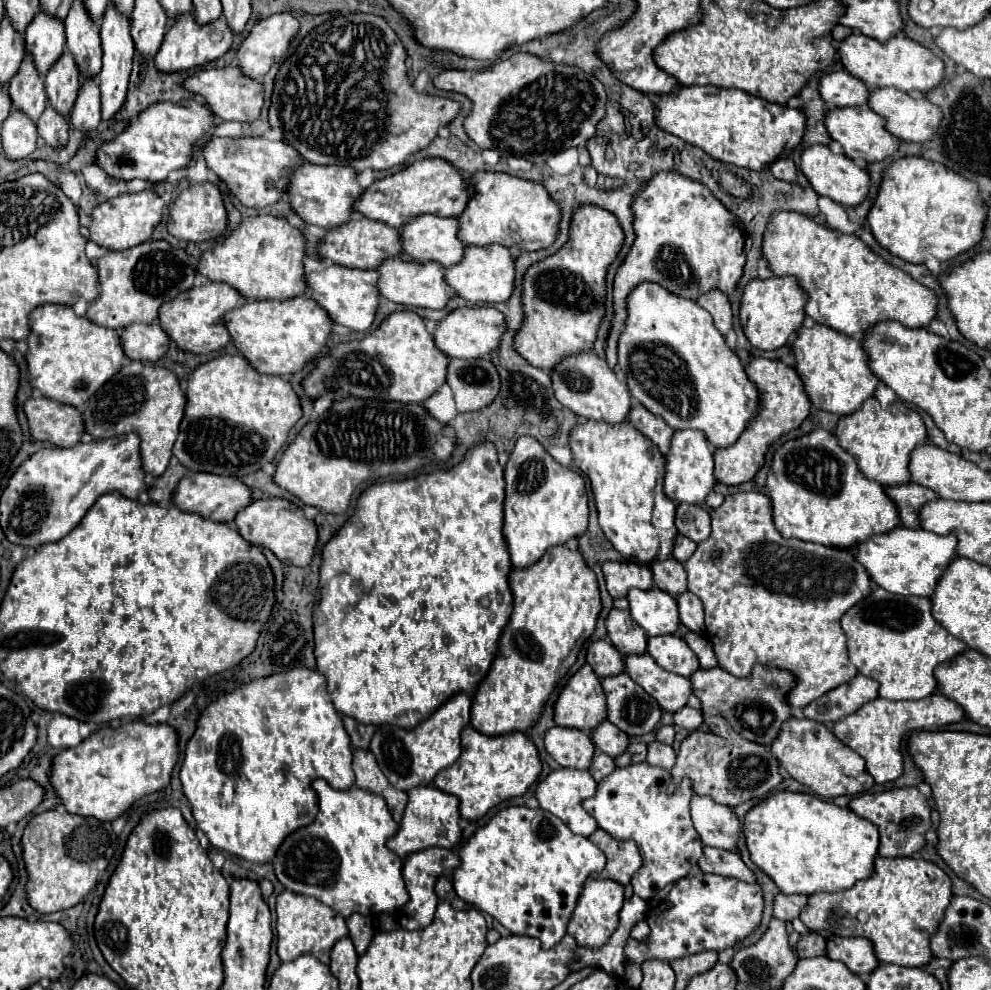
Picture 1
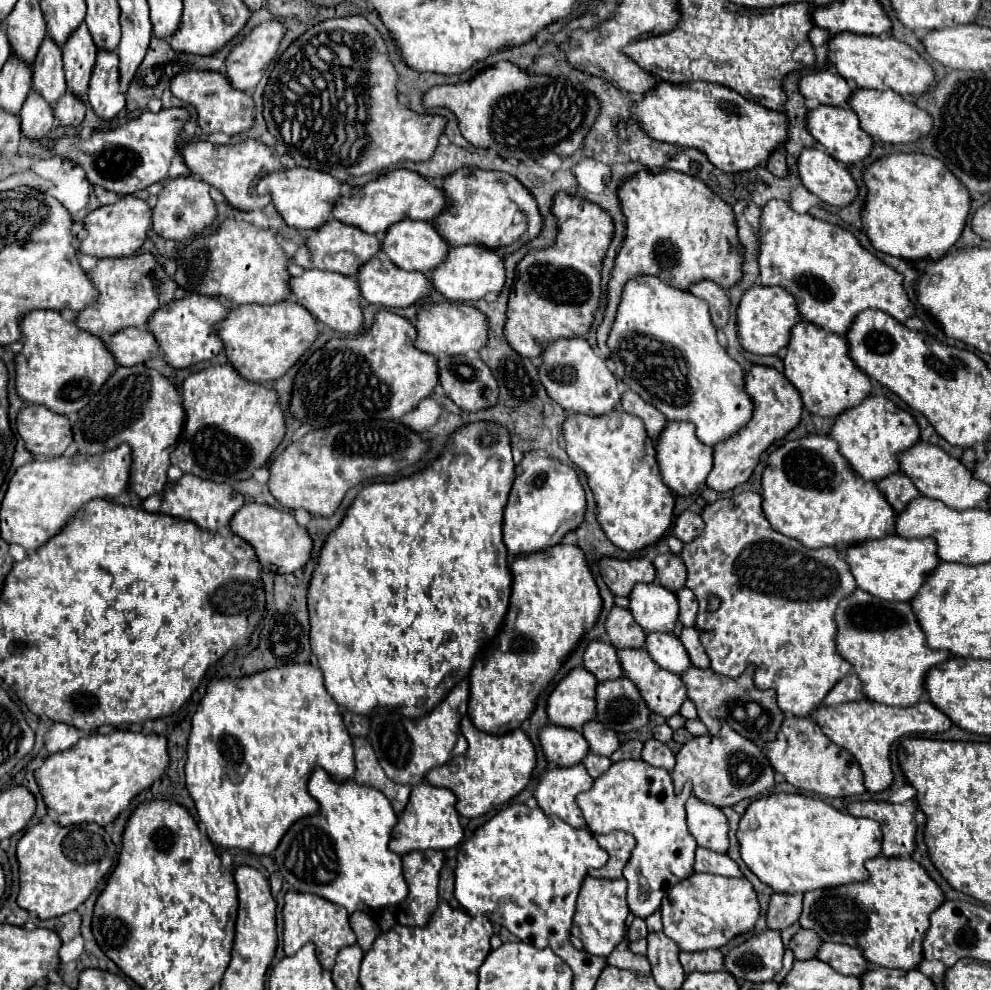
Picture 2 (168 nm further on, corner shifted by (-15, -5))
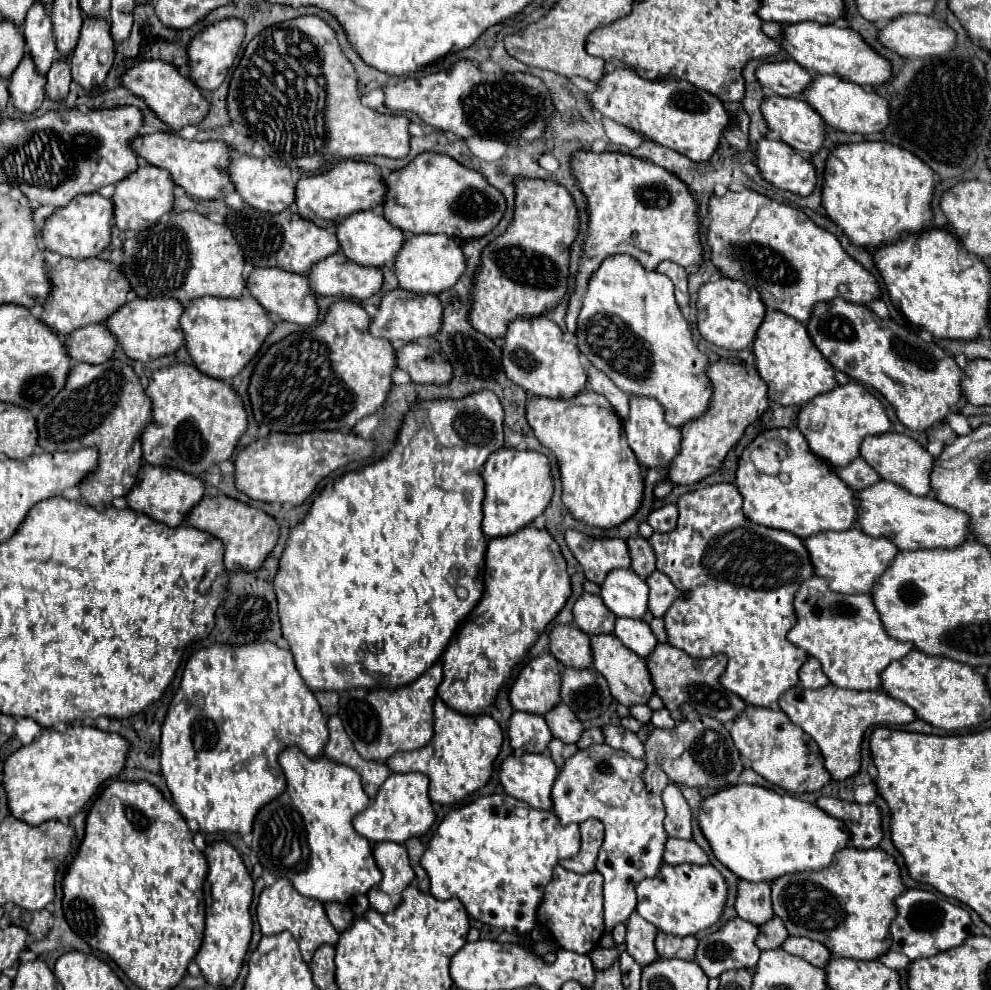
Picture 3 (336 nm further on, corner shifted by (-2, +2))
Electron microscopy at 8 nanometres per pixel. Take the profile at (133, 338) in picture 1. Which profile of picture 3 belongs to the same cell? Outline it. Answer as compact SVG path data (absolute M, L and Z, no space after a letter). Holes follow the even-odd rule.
M103 324L83 326L71 332L71 336L65 340L65 350L69 358L87 364L107 362L115 348L117 348L115 336Z

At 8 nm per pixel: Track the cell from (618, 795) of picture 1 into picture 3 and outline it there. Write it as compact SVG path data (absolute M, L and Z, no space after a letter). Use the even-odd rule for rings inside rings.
M591 744L591 748L575 752L575 756L563 764L551 788L553 814L561 824L597 818L605 826L605 840L595 862L597 872L605 880L605 932L611 932L629 918L637 904L635 884L655 876L663 862L663 844L667 840L667 834L663 832L665 808L661 796L647 792L641 778L643 770L645 760L627 754L619 756L619 750L613 750L607 744Z

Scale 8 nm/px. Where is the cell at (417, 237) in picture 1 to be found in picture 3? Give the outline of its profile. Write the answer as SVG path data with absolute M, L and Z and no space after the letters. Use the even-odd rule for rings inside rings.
M363 210L347 216L335 226L335 236L339 242L341 254L345 254L347 260L361 264L361 266L383 266L395 258L403 242L407 240L407 234L399 228L391 226L379 212L375 210Z

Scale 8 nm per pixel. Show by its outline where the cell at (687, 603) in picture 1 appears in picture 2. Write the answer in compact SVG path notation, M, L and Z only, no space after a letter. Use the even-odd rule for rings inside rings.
M688 587L680 589L676 593L678 601L680 601L680 623L684 627L694 627L696 625L696 615L698 615L698 603L696 597L692 595L692 591L688 591Z

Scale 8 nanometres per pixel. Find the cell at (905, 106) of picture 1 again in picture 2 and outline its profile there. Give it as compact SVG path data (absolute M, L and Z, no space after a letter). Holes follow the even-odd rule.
M856 89L850 105L860 117L860 125L874 139L884 143L910 143L932 131L932 115L928 111L916 107L914 95L898 95L896 91L874 91L874 89Z

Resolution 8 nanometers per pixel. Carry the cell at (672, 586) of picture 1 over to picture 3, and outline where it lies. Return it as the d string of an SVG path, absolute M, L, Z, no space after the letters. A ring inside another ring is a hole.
M635 536L635 538L627 540L627 546L629 546L629 554L631 554L633 572L645 580L651 572L655 572L655 552L653 552L651 544L645 538Z

